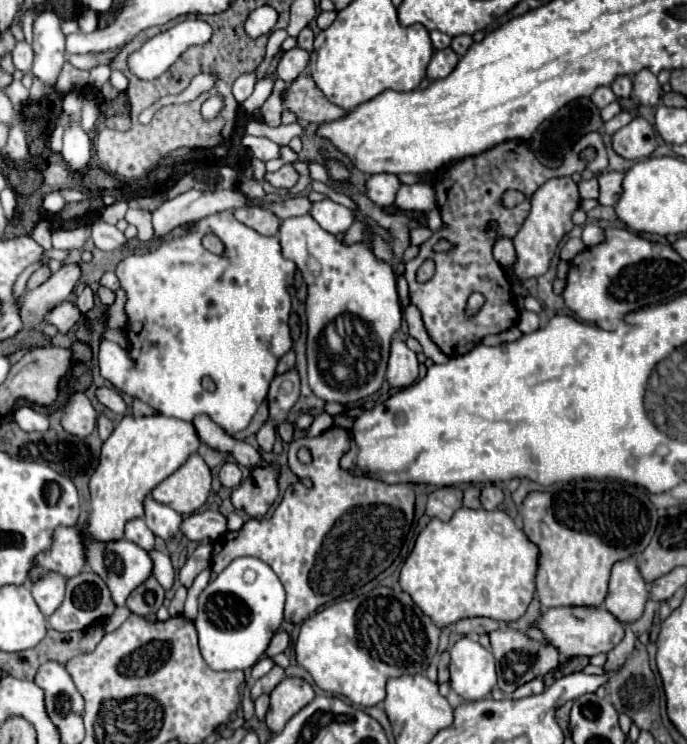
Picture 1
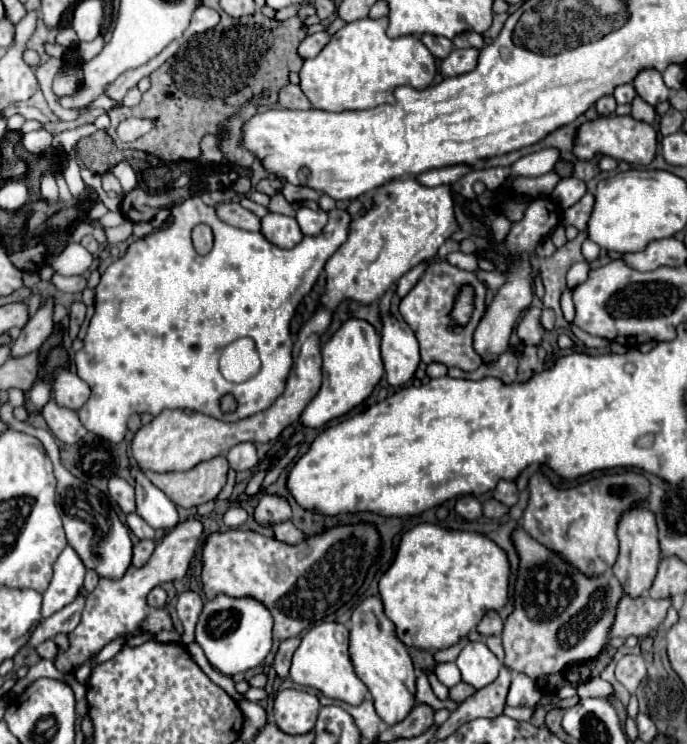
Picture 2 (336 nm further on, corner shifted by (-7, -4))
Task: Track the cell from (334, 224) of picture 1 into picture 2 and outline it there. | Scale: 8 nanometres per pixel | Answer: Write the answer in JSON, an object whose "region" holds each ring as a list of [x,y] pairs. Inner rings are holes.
{"region":[[[299,208],[295,220],[299,222],[299,228],[305,236],[317,236],[325,224],[327,224],[327,214],[323,210],[309,210],[309,208]]]}

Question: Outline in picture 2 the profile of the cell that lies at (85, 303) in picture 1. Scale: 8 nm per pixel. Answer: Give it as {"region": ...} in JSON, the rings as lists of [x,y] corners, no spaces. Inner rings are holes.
{"region":[[[75,302],[75,304],[71,306],[69,318],[71,318],[69,334],[77,336],[77,332],[79,332],[79,326],[81,326],[81,324],[83,324],[83,320],[85,320],[85,304],[83,304],[83,302]]]}

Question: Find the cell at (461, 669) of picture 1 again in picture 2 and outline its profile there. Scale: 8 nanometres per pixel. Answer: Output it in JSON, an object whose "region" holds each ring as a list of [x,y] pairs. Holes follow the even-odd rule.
{"region":[[[469,642],[459,658],[457,658],[457,666],[461,670],[463,682],[471,684],[473,688],[485,688],[487,684],[491,684],[497,674],[499,668],[503,666],[497,656],[487,648],[485,642]]]}

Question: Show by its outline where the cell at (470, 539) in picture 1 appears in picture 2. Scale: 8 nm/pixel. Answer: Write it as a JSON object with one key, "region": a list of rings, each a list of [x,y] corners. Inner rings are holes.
{"region":[[[421,523],[401,536],[397,554],[389,570],[379,578],[379,594],[385,616],[395,624],[395,634],[405,646],[419,650],[443,650],[457,644],[489,610],[501,610],[507,604],[509,562],[503,550],[481,533],[443,528]]]}

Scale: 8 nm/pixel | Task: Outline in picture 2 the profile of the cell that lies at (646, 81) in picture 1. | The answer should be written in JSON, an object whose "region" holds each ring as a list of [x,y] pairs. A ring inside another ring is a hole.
{"region":[[[649,68],[649,70],[641,70],[635,80],[633,80],[633,86],[637,90],[637,94],[649,102],[651,106],[657,106],[659,102],[665,102],[669,100],[669,88],[665,86],[663,82],[663,76],[661,72]]]}

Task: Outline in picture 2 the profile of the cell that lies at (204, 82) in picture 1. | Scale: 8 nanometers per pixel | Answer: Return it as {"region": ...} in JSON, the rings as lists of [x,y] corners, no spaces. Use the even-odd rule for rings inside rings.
{"region":[[[129,118],[125,122],[119,124],[117,128],[117,136],[123,140],[123,142],[133,142],[135,138],[143,136],[145,132],[149,132],[151,124],[149,120],[139,120],[139,118]]]}

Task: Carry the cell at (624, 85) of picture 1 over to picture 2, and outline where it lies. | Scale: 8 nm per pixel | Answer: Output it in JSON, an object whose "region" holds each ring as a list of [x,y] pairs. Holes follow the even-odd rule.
{"region":[[[631,82],[617,86],[617,88],[615,88],[615,92],[613,92],[613,98],[617,100],[617,104],[633,102],[633,98],[635,98],[635,96],[637,96],[637,92],[635,92],[635,88],[633,88],[633,84],[631,84]]]}

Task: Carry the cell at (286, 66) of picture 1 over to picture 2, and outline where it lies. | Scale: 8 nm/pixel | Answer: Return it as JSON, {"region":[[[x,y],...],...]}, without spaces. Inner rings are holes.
{"region":[[[327,30],[307,36],[307,38],[299,44],[299,56],[301,56],[301,58],[313,58],[313,56],[317,56],[317,52],[321,52],[321,48],[329,42],[329,38],[331,38],[331,36],[327,34]]]}

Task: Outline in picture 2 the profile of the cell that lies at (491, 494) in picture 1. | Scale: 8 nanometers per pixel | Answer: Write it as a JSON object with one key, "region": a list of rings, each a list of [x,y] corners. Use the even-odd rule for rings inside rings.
{"region":[[[499,480],[497,488],[493,490],[493,498],[503,502],[505,506],[517,504],[517,486],[511,480]]]}

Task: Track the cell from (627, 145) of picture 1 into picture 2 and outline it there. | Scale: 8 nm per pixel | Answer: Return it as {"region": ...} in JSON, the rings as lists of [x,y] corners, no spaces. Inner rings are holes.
{"region":[[[597,116],[595,120],[583,122],[573,140],[573,156],[577,160],[591,160],[593,156],[611,156],[615,160],[625,160],[629,164],[647,166],[655,158],[657,132],[633,116]]]}

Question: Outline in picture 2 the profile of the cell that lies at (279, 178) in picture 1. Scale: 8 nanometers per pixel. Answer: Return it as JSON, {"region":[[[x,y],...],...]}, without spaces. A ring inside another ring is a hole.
{"region":[[[285,184],[283,186],[283,196],[287,202],[303,202],[303,200],[319,200],[319,192],[305,188],[305,186],[293,186],[293,184]]]}

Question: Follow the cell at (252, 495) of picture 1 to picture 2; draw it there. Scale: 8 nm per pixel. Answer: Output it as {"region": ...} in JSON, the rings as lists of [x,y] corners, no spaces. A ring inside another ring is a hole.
{"region":[[[293,522],[275,524],[275,526],[273,526],[273,532],[275,532],[275,538],[281,540],[281,542],[285,542],[285,544],[299,544],[299,542],[303,542],[303,540],[307,538],[301,530],[297,530],[297,528],[293,526]]]}

